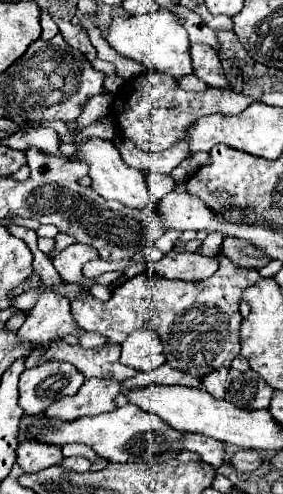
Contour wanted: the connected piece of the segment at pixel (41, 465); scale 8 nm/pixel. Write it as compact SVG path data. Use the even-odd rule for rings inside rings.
M26 441L16 451L16 463L26 473L38 473L52 465L60 465L62 449L58 445L46 445L36 441Z

